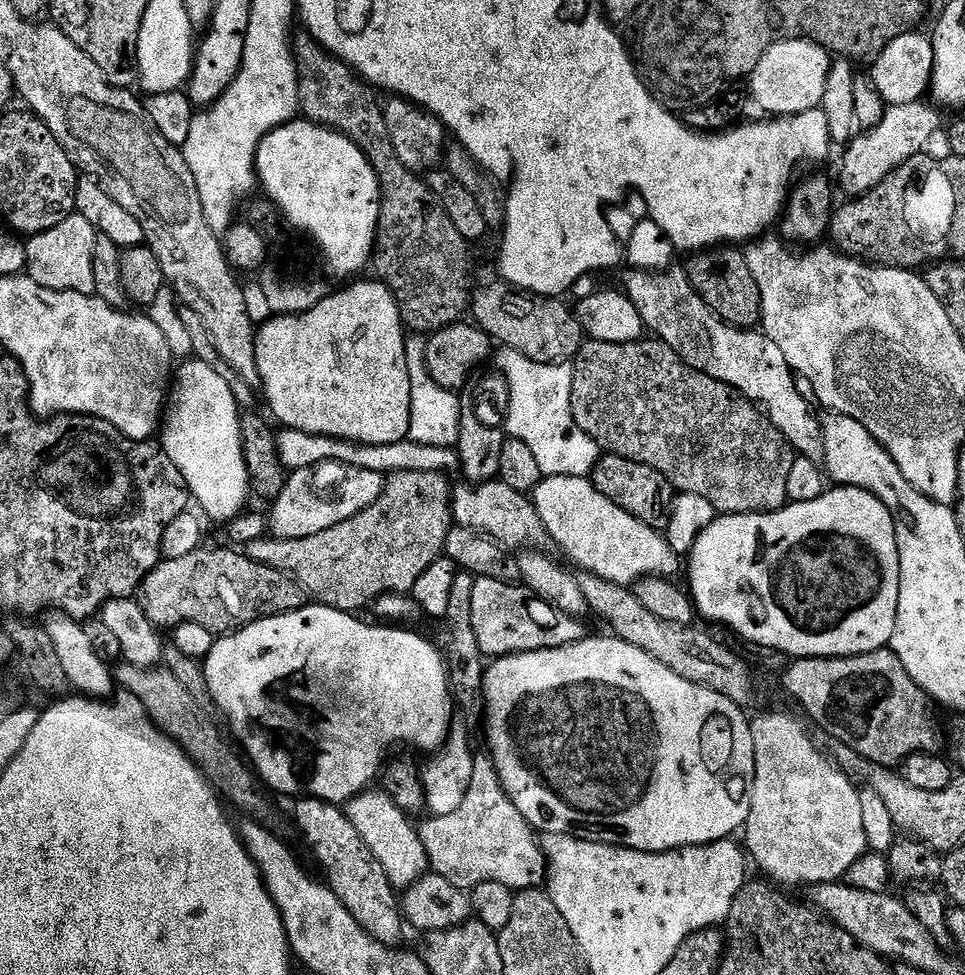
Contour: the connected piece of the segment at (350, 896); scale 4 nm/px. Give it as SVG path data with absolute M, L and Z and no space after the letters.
M309 795L297 799L295 804L296 824L304 831L304 840L312 847L317 862L324 867L323 879L332 893L354 914L354 922L358 922L370 938L389 946L399 945L406 921L397 889L392 887L390 878L386 878L386 870L378 866L378 858L370 854L370 846L366 846L358 830L354 830L350 818L346 818L343 807Z

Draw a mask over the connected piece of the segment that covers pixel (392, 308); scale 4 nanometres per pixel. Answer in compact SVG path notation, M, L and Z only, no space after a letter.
M371 278L371 280L360 280L360 281L359 281L359 280L360 280L360 279L357 279L357 280L356 280L356 281L355 281L355 282L352 282L352 283L356 283L356 282L357 282L357 284L352 284L352 285L350 285L350 286L349 286L349 288L344 288L344 289L342 289L342 290L341 290L341 292L336 292L336 291L333 291L333 292L332 292L332 293L331 293L331 294L329 294L329 295L327 295L327 296L325 296L325 297L324 297L324 299L323 299L323 300L320 300L320 301L319 301L319 302L318 302L318 306L314 306L314 307L313 307L313 308L311 308L311 309L310 309L310 311L309 311L309 312L299 312L299 313L298 313L298 315L297 315L297 316L278 316L278 315L273 315L273 316L272 316L272 317L271 317L271 318L268 318L268 319L272 319L272 320L268 320L268 321L266 321L266 322L265 322L265 324L264 324L264 325L263 325L263 324L262 324L262 323L261 323L261 324L260 324L260 325L259 325L259 327L257 327L257 330L256 330L256 361L257 361L257 362L258 362L258 374L259 374L259 375L260 375L260 383L259 383L259 387L260 387L260 388L261 388L261 389L263 389L263 388L264 388L264 396L265 396L265 398L266 398L266 399L268 399L268 408L269 408L269 410L270 410L270 411L272 411L272 412L273 412L273 414L274 414L274 415L276 415L276 420L277 420L277 421L276 421L276 420L275 420L275 423L276 423L276 424L277 424L277 425L279 425L279 424L278 424L278 423L280 423L280 426L283 426L283 427L284 427L284 428L293 428L293 429L294 429L294 430L302 430L302 431L303 431L303 432L305 432L305 433L306 433L306 434L314 434L314 435L315 435L315 436L329 436L329 437L330 437L330 438L334 438L334 439L335 439L335 440L348 440L348 441L349 441L349 442L350 442L350 443L351 443L351 444L369 444L369 445L370 445L370 446L386 446L386 445L387 445L387 444L393 444L393 443L394 443L394 442L402 442L402 441L403 441L403 440L407 440L407 439L408 439L408 431L409 431L409 430L410 430L410 406L411 406L411 405L412 405L412 399L411 399L411 398L410 398L410 374L409 374L409 373L408 373L408 371L407 371L407 370L406 370L406 346L405 346L405 345L404 345L404 342L405 342L405 339L406 339L406 329L405 329L405 326L404 326L404 324L403 324L403 322L402 322L402 321L400 321L400 316L399 316L399 310L398 310L398 306L397 306L397 305L396 305L396 304L395 304L395 298L394 298L394 294L392 294L392 293L391 293L391 290L389 290L389 289L388 289L388 288L387 288L387 286L386 286L386 285L385 285L385 284L384 284L384 283L381 283L381 281L380 281L380 280L378 280L378 279L376 279L376 278Z

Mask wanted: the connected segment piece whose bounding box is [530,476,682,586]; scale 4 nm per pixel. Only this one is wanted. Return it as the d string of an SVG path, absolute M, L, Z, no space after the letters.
M545 476L531 493L530 499L536 505L538 518L542 518L546 526L549 541L553 545L556 543L581 573L597 576L606 582L631 586L645 576L672 578L679 568L681 571L681 557L668 545L667 539L657 529L646 526L646 522L638 522L634 514L626 514L622 506L614 506L606 494L592 485L591 479L582 476Z

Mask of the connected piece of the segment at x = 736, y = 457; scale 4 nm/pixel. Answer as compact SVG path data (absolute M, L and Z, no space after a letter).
M641 338L625 344L611 344L610 342L585 339L583 346L580 347L580 353L576 355L574 361L572 413L574 414L574 422L578 422L580 429L586 434L590 434L590 438L594 438L601 453L609 456L621 456L630 462L638 462L658 470L658 474L666 477L677 493L699 494L701 498L706 498L706 502L710 502L710 506L716 508L717 513L777 512L789 503L786 482L790 474L790 466L794 466L797 457L797 453L792 451L791 442L782 435L778 426L774 426L768 421L763 411L751 400L741 396L739 392L735 392L726 382L718 382L714 378L694 370L686 362L682 362L682 358L678 358L678 354L674 354L674 350L670 350L670 346L666 346L660 340Z

